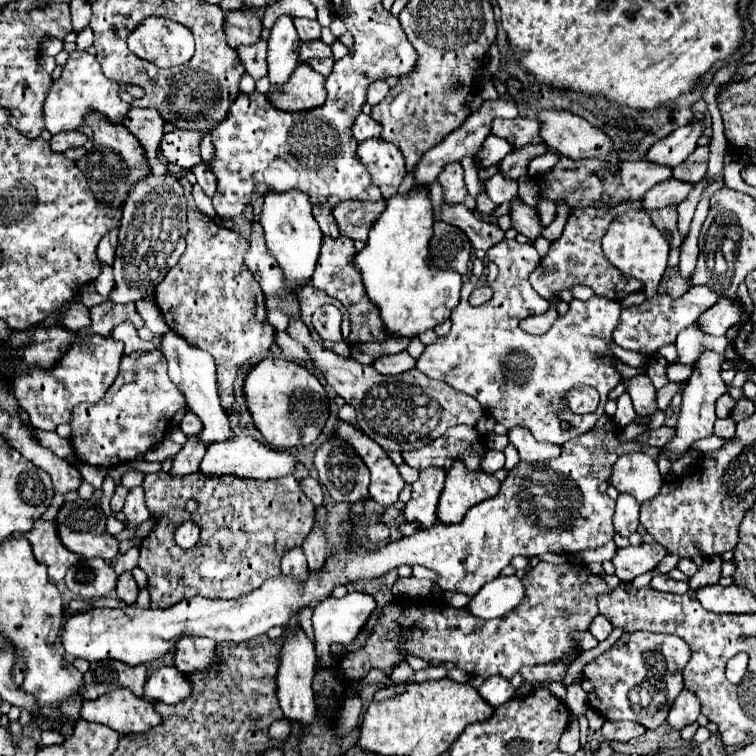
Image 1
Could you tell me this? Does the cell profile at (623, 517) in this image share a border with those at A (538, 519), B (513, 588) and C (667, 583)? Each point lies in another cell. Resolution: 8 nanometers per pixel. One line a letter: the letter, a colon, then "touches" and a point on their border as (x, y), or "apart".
A: touches (612, 517)
B: apart
C: apart

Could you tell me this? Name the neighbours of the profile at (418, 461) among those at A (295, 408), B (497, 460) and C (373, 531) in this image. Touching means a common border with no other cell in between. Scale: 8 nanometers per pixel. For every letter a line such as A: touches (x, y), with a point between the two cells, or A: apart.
A: apart
B: touches (481, 459)
C: apart

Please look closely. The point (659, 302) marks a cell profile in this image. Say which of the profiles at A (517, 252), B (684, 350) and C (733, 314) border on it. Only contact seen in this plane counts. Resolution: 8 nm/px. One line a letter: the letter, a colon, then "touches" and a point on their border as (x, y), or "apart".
A: touches (615, 326)
B: touches (683, 330)
C: touches (708, 308)

